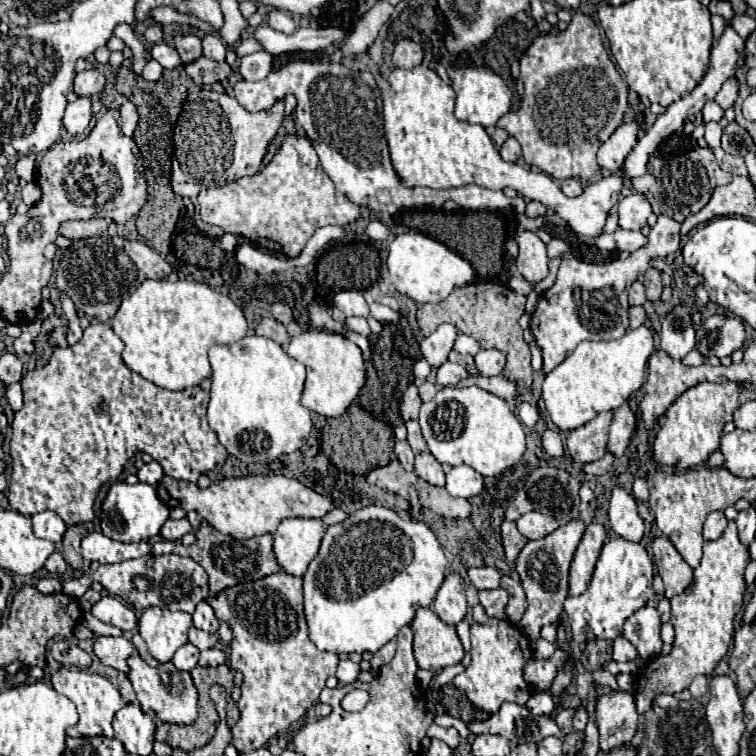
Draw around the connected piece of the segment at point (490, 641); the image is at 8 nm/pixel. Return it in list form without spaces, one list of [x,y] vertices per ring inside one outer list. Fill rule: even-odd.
[[[489,618],[487,624],[471,624],[471,664],[465,672],[453,678],[453,684],[467,694],[473,706],[485,712],[497,712],[503,702],[515,702],[525,706],[533,688],[523,680],[523,666],[529,658],[527,636],[511,622]]]

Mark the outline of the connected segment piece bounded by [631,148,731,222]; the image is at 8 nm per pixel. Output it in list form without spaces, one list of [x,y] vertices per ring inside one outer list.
[[[695,148],[693,152],[677,158],[661,158],[661,156],[651,156],[647,162],[647,174],[639,178],[631,178],[631,186],[645,194],[647,200],[653,206],[655,214],[665,214],[669,218],[675,218],[677,222],[683,222],[687,216],[699,212],[711,198],[711,192],[717,184],[727,184],[731,180],[731,174],[723,172],[715,160],[713,152],[709,148]]]

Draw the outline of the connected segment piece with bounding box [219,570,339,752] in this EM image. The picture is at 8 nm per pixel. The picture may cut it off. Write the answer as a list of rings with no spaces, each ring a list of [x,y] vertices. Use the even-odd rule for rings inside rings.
[[[277,572],[263,578],[263,586],[259,588],[255,582],[237,584],[233,588],[227,588],[219,594],[219,618],[225,620],[233,630],[231,640],[231,658],[229,666],[233,670],[239,670],[245,680],[241,684],[241,700],[237,702],[241,718],[231,728],[233,732],[233,746],[239,752],[251,752],[269,742],[269,738],[277,736],[279,732],[285,732],[293,722],[305,716],[305,712],[319,700],[321,690],[325,688],[325,680],[335,674],[339,658],[331,652],[321,652],[315,648],[315,644],[309,640],[309,630],[303,614],[303,592],[301,592],[303,580],[299,576],[291,576],[287,572]],[[279,602],[279,628],[277,628],[277,616],[275,606]]]

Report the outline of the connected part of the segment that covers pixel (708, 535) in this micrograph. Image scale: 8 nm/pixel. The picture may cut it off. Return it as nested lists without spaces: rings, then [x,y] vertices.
[[[719,510],[719,512],[711,512],[705,520],[705,526],[703,526],[703,538],[705,540],[717,540],[723,530],[727,528],[727,518],[725,514]]]

